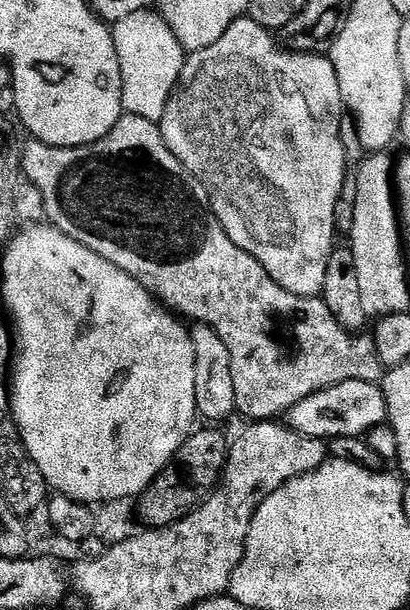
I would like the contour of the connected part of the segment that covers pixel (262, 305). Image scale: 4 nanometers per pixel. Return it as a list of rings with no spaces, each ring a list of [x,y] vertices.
[[[122,113],[115,128],[111,128],[111,132],[107,136],[103,136],[97,142],[92,142],[89,146],[49,146],[45,142],[29,140],[26,146],[24,143],[20,156],[24,181],[39,188],[40,195],[43,196],[48,225],[55,227],[56,230],[67,236],[71,236],[71,240],[91,248],[91,252],[103,256],[103,260],[115,264],[115,268],[123,268],[123,272],[127,272],[135,280],[139,280],[139,284],[143,284],[143,288],[151,291],[154,298],[162,306],[172,311],[174,315],[180,316],[182,319],[190,318],[190,323],[193,324],[211,327],[219,336],[219,340],[223,340],[223,344],[227,344],[227,352],[231,352],[231,377],[235,380],[235,404],[238,415],[246,414],[249,420],[277,420],[288,415],[292,406],[299,404],[301,400],[307,400],[307,396],[311,396],[323,388],[343,384],[352,378],[364,382],[380,383],[382,381],[381,358],[377,355],[377,344],[372,337],[354,337],[352,333],[344,330],[339,321],[335,320],[335,316],[331,314],[331,309],[322,297],[304,298],[287,292],[287,288],[279,288],[279,284],[275,284],[275,280],[271,280],[271,276],[267,276],[263,264],[259,264],[259,260],[255,260],[255,256],[243,252],[243,248],[239,248],[233,243],[231,236],[227,236],[223,224],[219,224],[203,184],[198,178],[191,176],[191,172],[187,172],[187,168],[183,168],[181,161],[173,155],[171,148],[167,148],[167,140],[161,135],[161,127],[158,123],[143,120],[143,116]]]

